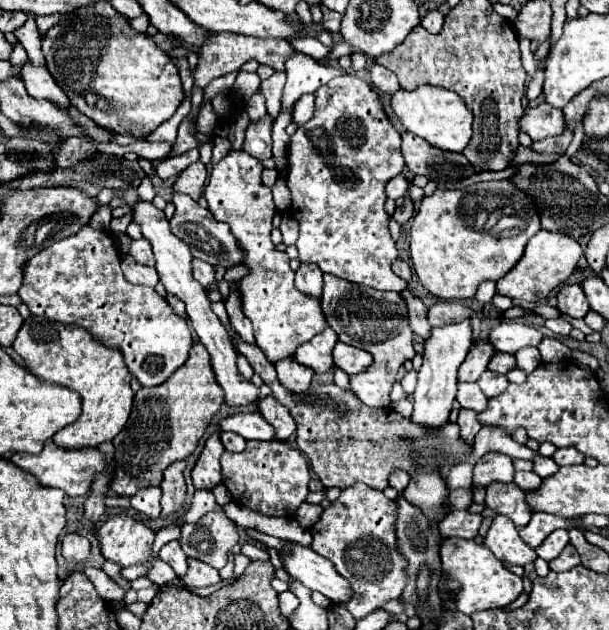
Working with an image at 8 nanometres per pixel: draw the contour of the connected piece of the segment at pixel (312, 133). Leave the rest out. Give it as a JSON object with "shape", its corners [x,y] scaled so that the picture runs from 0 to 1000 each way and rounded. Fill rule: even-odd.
{"shape":[[[583,116],[557,119],[517,144],[517,183],[484,208],[475,230],[471,297],[478,303],[478,341],[491,351],[491,414],[521,417],[530,433],[547,433],[567,446],[603,452],[612,459],[662,462],[668,446],[642,430],[645,414],[655,408],[649,383],[639,370],[639,341],[632,338],[632,290],[655,278],[665,265],[658,243],[658,214],[645,205],[629,179],[619,144],[609,132]]]}

